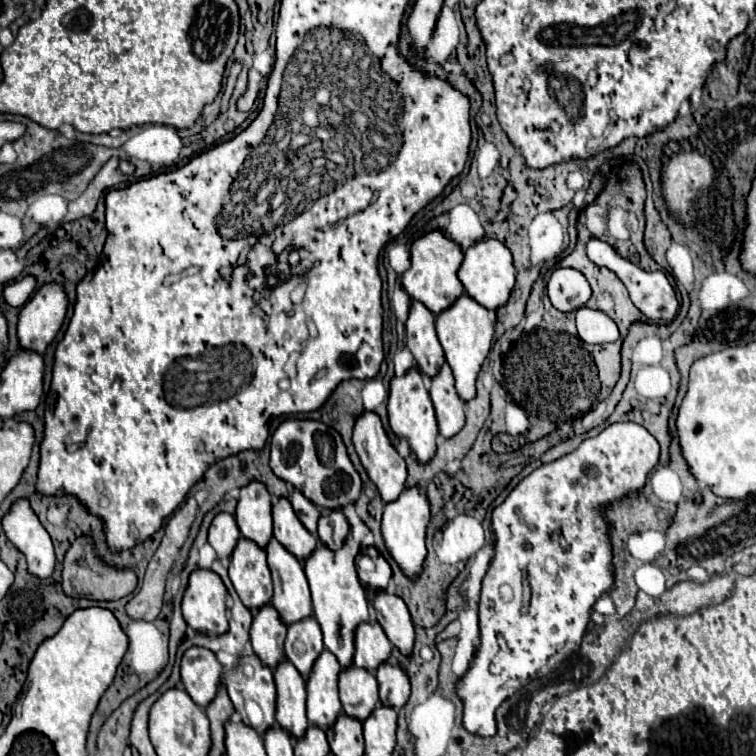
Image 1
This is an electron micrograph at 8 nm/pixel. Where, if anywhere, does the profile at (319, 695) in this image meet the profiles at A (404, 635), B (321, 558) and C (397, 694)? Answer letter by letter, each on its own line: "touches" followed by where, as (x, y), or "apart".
A: apart
B: touches (335, 657)
C: apart

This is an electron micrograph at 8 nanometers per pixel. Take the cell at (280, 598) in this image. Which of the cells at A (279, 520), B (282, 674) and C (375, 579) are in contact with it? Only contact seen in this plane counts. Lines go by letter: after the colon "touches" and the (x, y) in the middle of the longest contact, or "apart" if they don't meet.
A: touches (286, 548)
B: apart
C: apart

